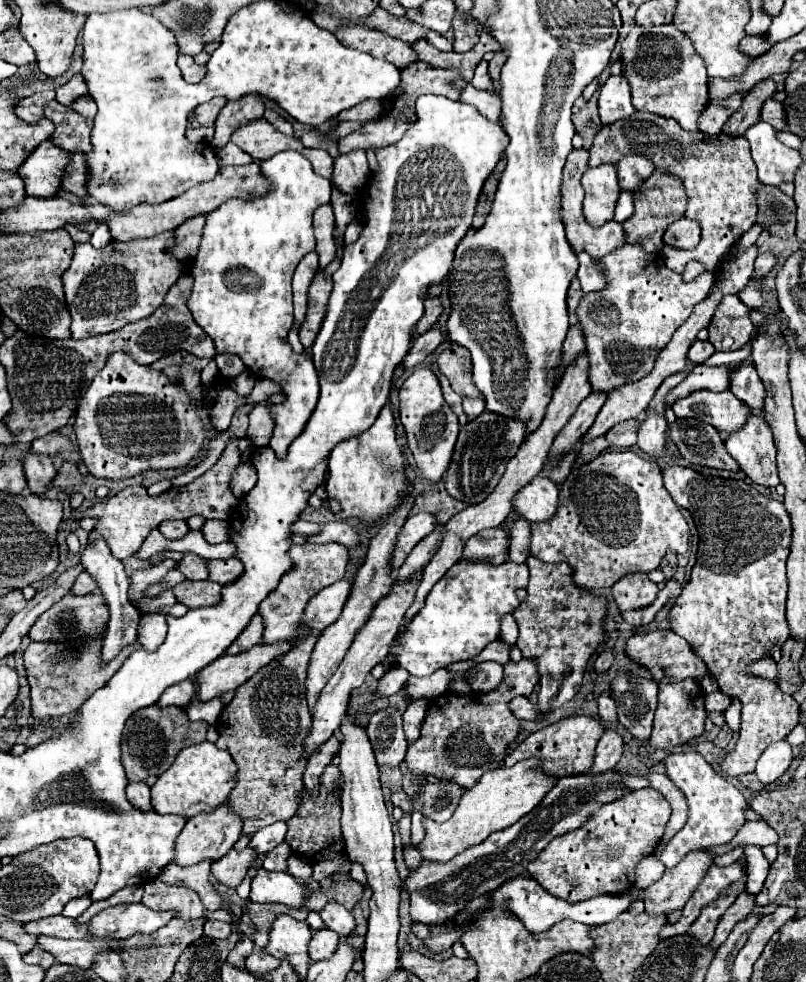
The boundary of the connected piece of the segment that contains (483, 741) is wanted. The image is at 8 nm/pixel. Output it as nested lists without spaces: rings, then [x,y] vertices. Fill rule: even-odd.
[[[522,659],[518,663],[508,661],[504,665],[502,685],[490,693],[470,693],[460,695],[448,691],[430,701],[426,719],[422,723],[420,739],[408,745],[404,763],[408,771],[420,777],[434,775],[438,779],[454,781],[468,789],[490,769],[502,765],[506,755],[506,745],[518,735],[520,721],[510,713],[508,701],[516,695],[528,697],[538,683],[538,665],[532,659]]]

